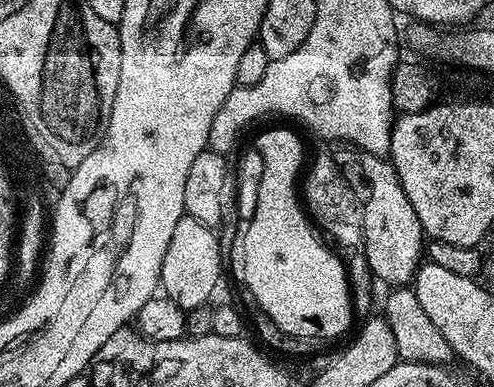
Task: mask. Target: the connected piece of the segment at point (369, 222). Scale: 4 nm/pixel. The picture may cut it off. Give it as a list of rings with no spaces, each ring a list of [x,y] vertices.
[[[366,154],[358,158],[359,168],[367,179],[367,201],[361,213],[361,247],[371,267],[371,275],[376,281],[384,280],[387,286],[410,285],[425,256],[425,233],[421,222],[405,190],[401,190],[397,170],[390,159]]]

